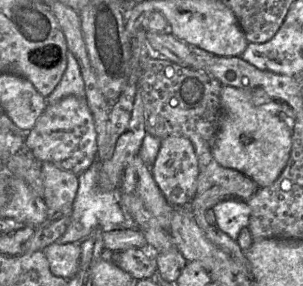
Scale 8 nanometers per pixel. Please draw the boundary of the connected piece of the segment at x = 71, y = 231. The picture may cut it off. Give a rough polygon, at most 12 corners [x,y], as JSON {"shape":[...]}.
{"shape":[[98,159],[77,175],[70,221],[56,243],[98,228],[135,227],[117,193],[99,187]]}

